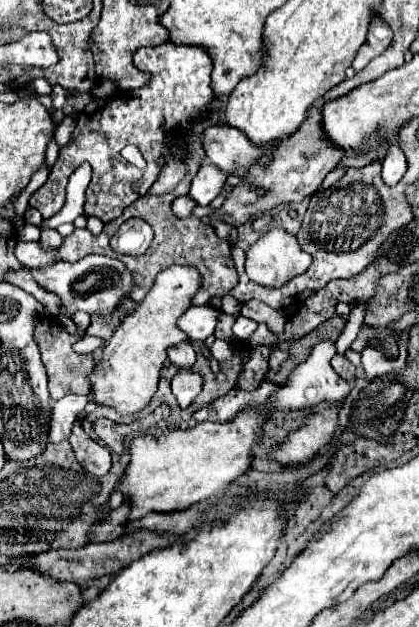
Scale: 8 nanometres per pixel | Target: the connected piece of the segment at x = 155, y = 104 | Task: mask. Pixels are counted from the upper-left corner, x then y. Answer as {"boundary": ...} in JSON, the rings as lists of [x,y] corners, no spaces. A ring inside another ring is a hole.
{"boundary":[[[163,43],[157,47],[141,47],[135,53],[135,65],[143,73],[149,73],[149,83],[143,89],[117,93],[109,99],[91,99],[91,103],[77,115],[71,141],[61,147],[55,169],[47,183],[35,191],[29,199],[29,207],[37,209],[45,219],[59,213],[65,203],[65,185],[69,175],[83,163],[91,163],[93,179],[87,187],[85,215],[95,215],[103,223],[113,221],[123,213],[131,201],[149,191],[163,167],[163,155],[167,151],[165,133],[177,125],[189,127],[193,119],[207,113],[205,105],[215,99],[211,91],[211,59],[201,47]],[[125,145],[135,145],[147,169],[135,169],[133,163],[121,157]]]}

